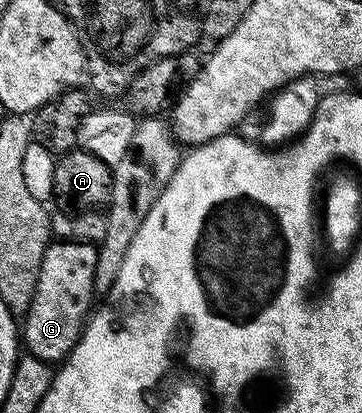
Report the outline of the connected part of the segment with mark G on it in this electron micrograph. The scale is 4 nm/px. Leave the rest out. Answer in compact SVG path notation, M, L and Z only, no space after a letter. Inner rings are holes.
M77 239L48 243L45 257L41 257L41 273L37 273L33 301L21 323L21 343L27 346L24 347L26 354L59 365L75 348L97 299L95 274L98 252L96 244Z

